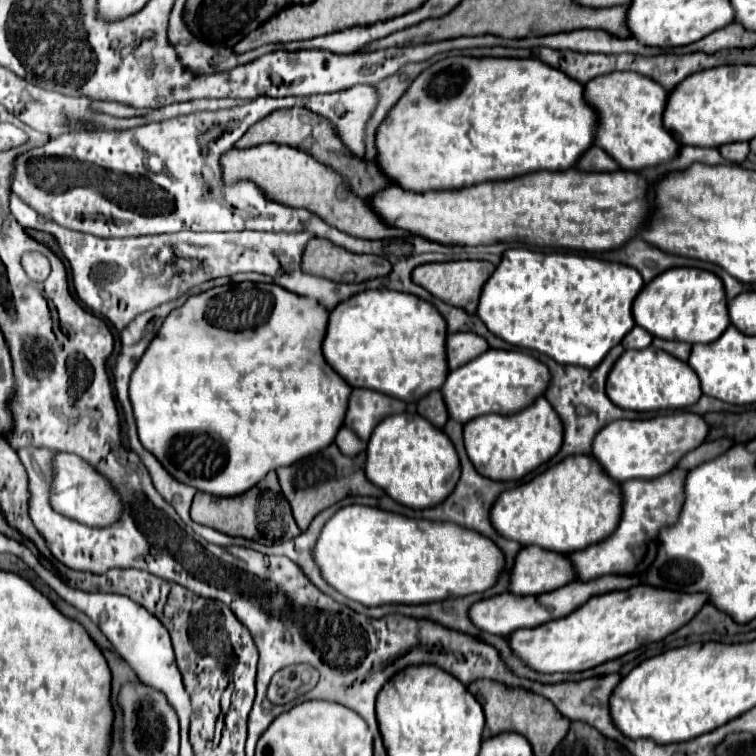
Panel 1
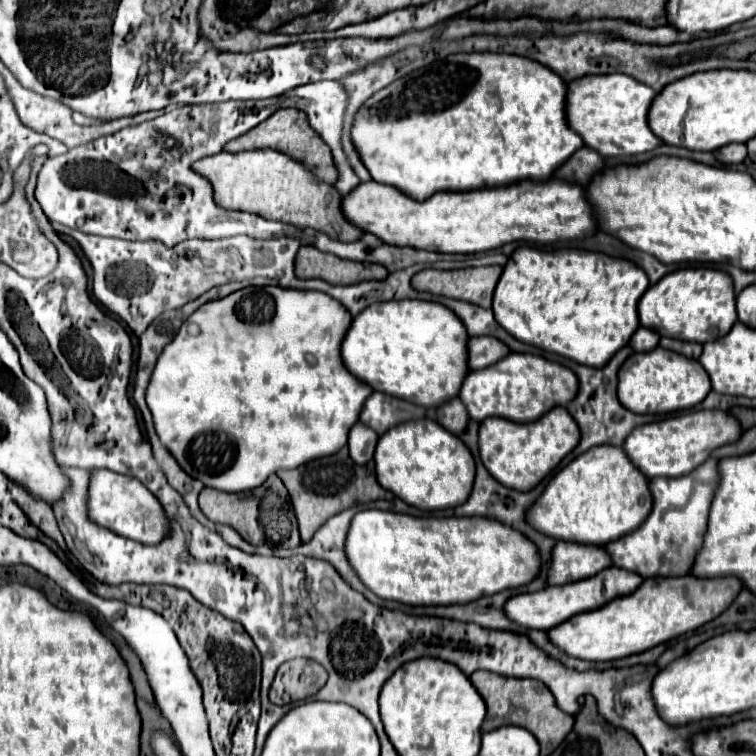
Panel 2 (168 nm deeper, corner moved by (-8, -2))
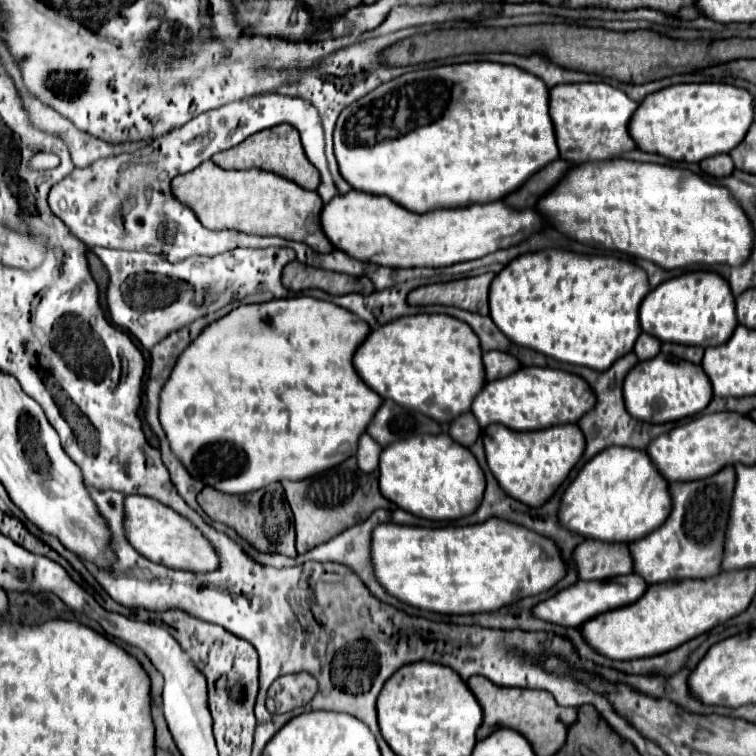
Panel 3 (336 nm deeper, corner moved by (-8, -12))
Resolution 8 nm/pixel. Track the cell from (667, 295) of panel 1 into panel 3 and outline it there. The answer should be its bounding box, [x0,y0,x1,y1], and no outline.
[640,272,738,348]

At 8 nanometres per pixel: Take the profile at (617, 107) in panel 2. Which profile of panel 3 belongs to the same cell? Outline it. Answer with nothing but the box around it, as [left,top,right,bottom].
[548,82,638,164]

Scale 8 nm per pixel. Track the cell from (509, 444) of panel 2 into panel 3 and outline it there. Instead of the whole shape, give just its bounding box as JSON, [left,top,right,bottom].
[482,424,584,508]

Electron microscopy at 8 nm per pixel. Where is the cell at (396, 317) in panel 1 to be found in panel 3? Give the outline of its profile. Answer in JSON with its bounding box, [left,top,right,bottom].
[354,314,484,422]

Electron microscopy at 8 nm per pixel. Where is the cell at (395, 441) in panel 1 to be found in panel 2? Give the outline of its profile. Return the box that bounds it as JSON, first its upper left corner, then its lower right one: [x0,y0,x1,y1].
[374,418,476,510]

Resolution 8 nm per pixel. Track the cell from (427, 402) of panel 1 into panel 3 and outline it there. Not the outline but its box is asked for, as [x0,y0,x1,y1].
[448,412,482,446]

